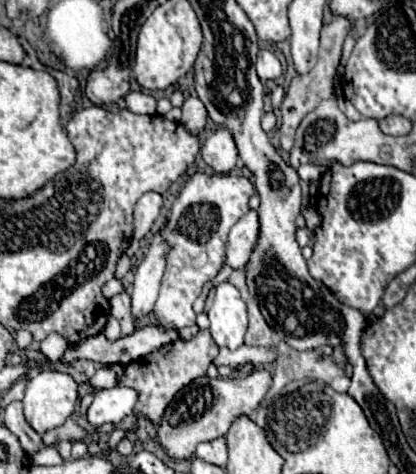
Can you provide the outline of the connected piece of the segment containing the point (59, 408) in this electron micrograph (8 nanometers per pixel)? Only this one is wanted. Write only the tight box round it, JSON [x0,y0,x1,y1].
[25,369,77,435]

